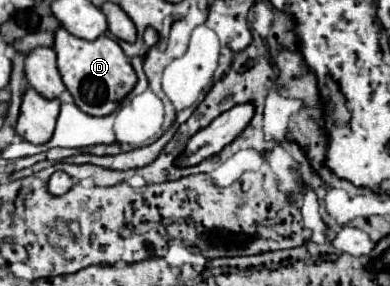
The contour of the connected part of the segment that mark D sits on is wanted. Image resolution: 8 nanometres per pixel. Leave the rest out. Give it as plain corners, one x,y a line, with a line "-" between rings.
60,27
56,31
54,51
58,55
58,71
62,75
66,89
74,97
74,103
88,115
104,117
114,113
120,107
122,99
136,85
136,73
130,65
130,59
124,55
122,47
106,35
100,35
94,41
86,41
74,37
64,27

